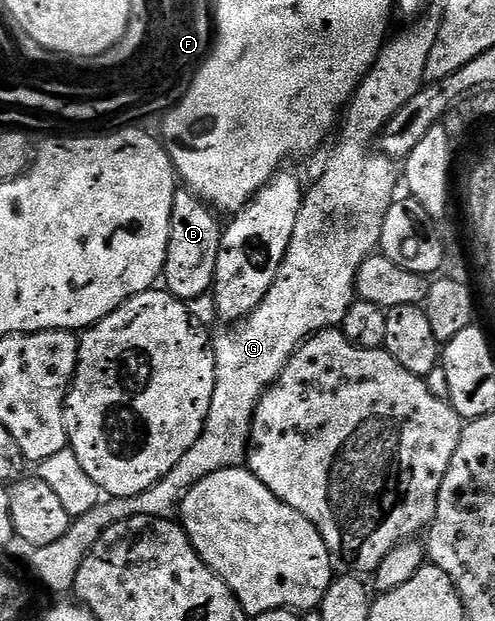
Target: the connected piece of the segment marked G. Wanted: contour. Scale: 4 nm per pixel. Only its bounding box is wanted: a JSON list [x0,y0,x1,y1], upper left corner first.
[31,18,438,594]

